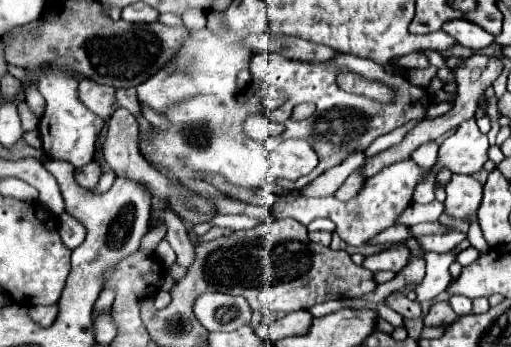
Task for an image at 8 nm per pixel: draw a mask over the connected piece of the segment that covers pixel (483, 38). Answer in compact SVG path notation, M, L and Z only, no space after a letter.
M455 18L449 20L442 26L442 30L453 36L461 46L467 46L471 50L481 50L487 48L495 42L495 36L483 30L481 26L465 20L465 18Z

